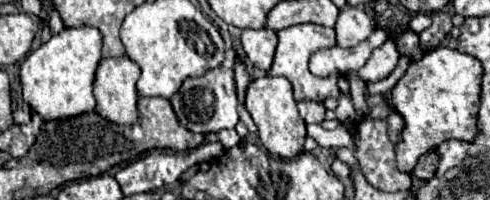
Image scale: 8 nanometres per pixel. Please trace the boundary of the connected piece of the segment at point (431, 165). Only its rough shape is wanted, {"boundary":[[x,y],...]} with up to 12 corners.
{"boundary":[[437,154],[421,156],[411,176],[427,182],[437,172]]}

